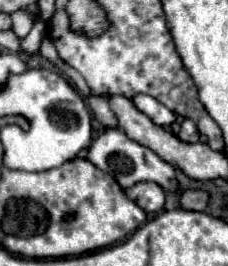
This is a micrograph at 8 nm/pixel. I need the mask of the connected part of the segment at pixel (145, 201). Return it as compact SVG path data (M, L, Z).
M138 182L132 188L126 188L126 196L130 200L134 200L148 214L160 212L164 208L164 200L166 200L164 190L154 182Z

